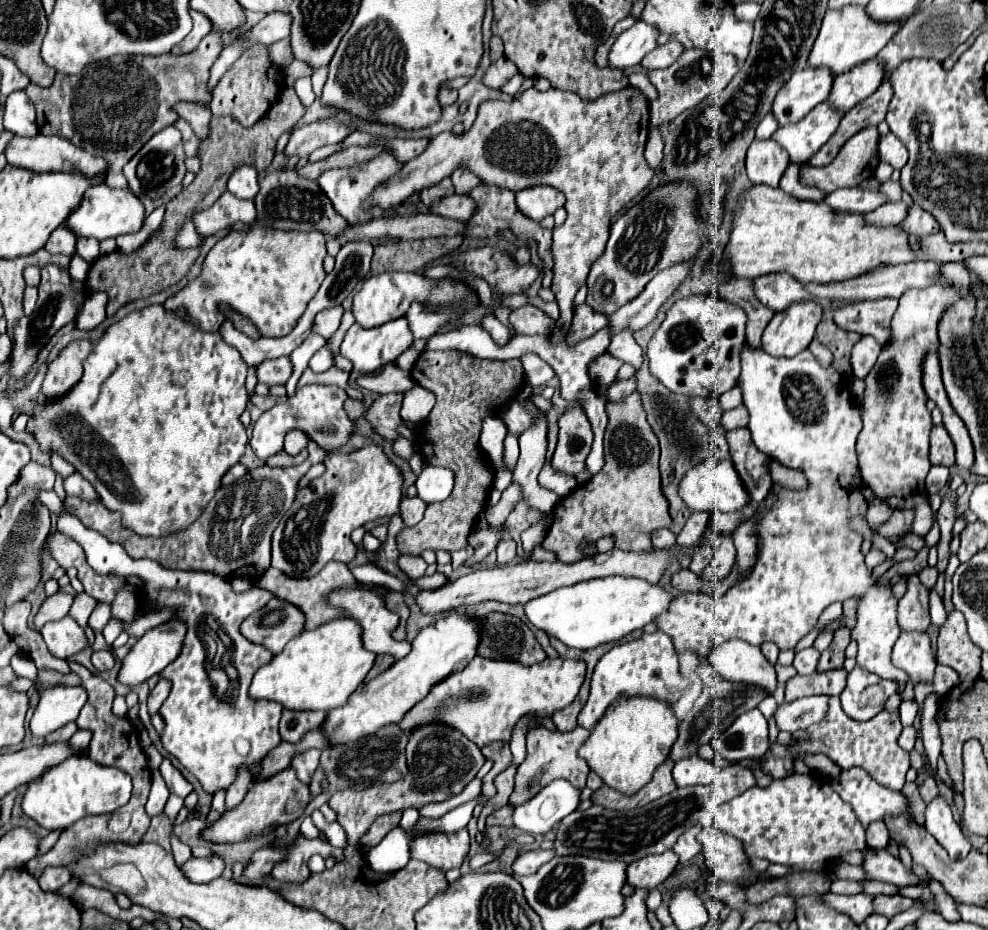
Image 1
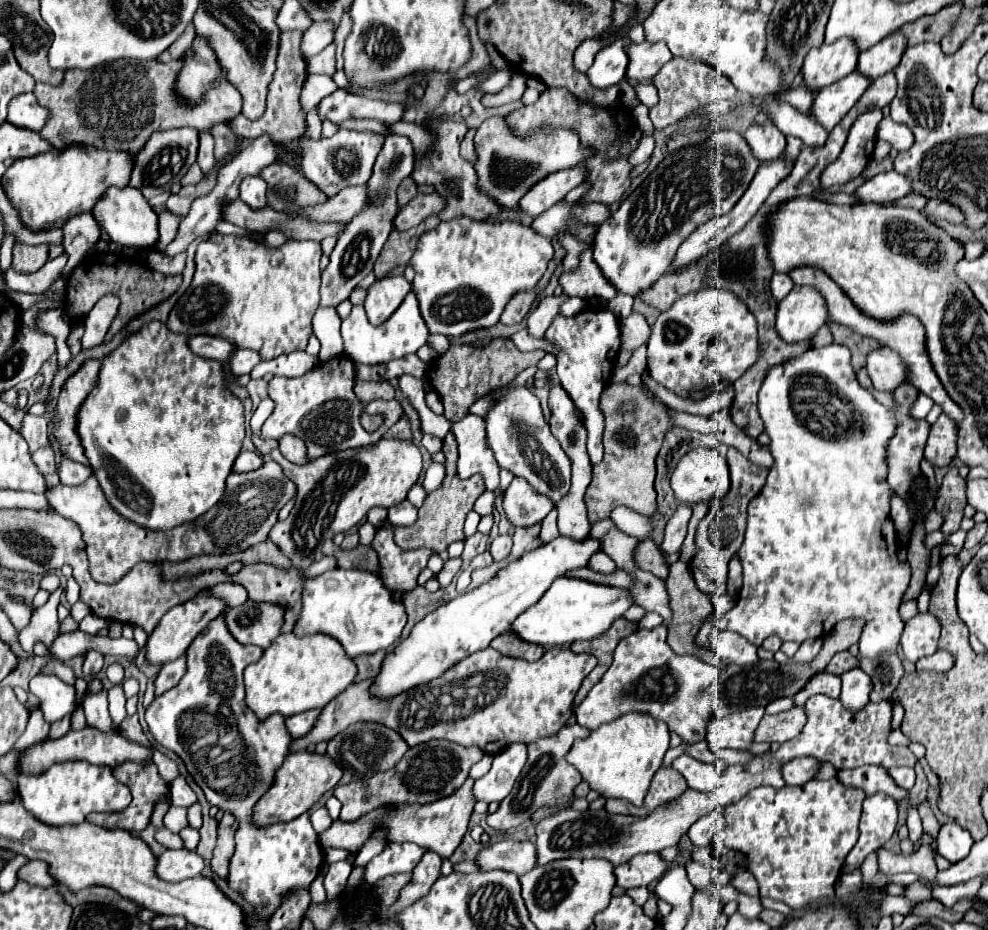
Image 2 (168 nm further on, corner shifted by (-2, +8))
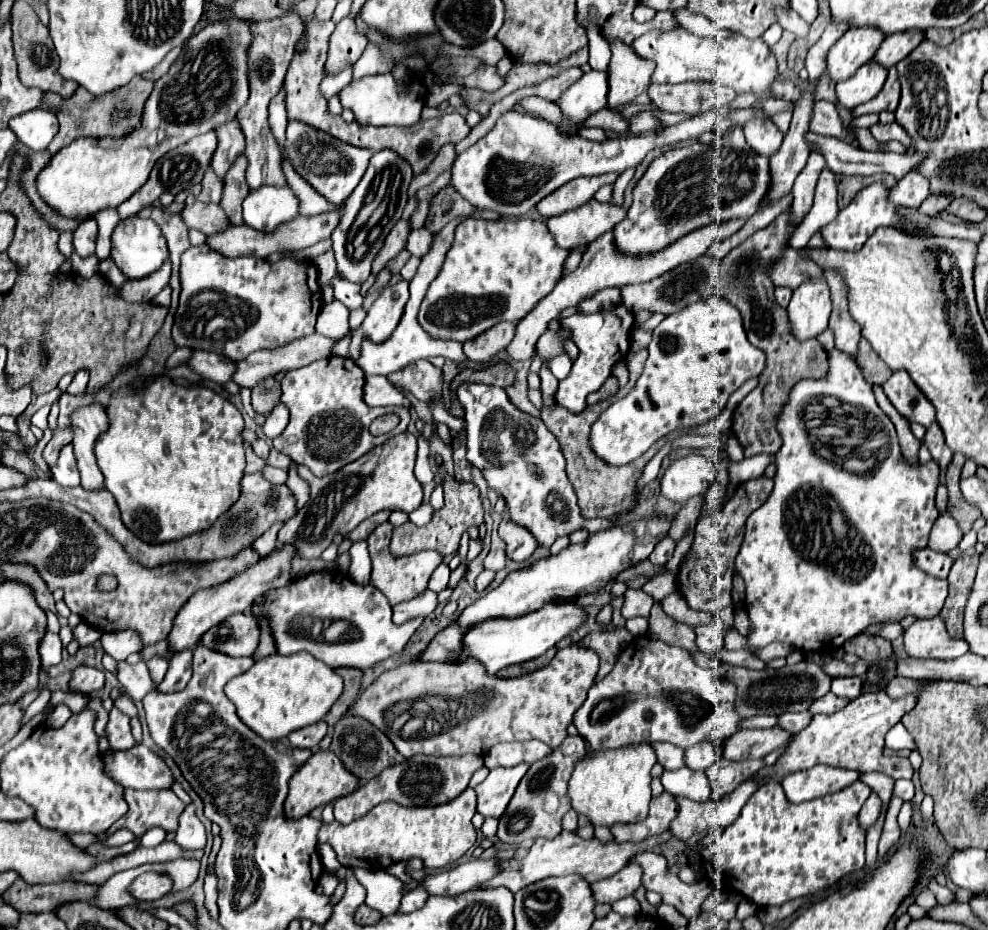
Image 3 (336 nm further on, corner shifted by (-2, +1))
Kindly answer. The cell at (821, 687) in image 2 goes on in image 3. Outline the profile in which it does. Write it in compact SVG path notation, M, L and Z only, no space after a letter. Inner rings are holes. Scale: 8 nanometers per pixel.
M827 693L827 695L819 697L819 699L815 699L815 703L811 703L811 707L809 707L807 711L809 711L811 715L815 715L815 713L833 713L833 711L843 709L847 703L849 703L847 699L837 697L837 695L833 695L833 693Z

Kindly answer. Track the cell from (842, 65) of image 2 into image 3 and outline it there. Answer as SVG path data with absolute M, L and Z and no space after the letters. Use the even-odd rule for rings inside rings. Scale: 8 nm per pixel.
M857 27L849 29L827 53L825 73L835 81L845 81L849 75L873 59L877 47L881 45L883 35L873 27Z

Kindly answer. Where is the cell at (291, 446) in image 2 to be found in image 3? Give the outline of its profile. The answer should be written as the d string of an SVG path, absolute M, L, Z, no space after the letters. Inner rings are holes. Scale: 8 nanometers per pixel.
M297 463L289 465L289 477L287 477L287 487L293 491L293 495L297 497L297 507L301 509L307 499L309 499L309 483L297 473Z

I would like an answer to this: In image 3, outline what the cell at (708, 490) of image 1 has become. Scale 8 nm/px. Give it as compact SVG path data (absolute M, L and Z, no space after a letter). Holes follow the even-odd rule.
M687 455L669 465L661 479L663 497L675 503L687 503L691 497L707 493L711 483L717 481L719 469L713 459L701 455Z

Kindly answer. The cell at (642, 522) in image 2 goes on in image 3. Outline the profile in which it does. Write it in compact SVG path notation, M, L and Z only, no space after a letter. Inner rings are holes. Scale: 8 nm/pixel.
M465 383L457 389L457 397L465 409L469 463L483 471L489 487L493 487L499 495L505 497L509 517L515 523L527 527L535 535L539 545L551 547L557 537L571 535L577 529L587 529L591 533L597 533L615 525L609 519L585 521L579 515L577 496L567 479L565 457L559 449L555 435L545 427L541 419L531 417L529 413L517 409L507 397L505 389L483 383L481 385ZM549 493L557 493L565 499L567 515L563 519L549 513L549 505L547 505Z

